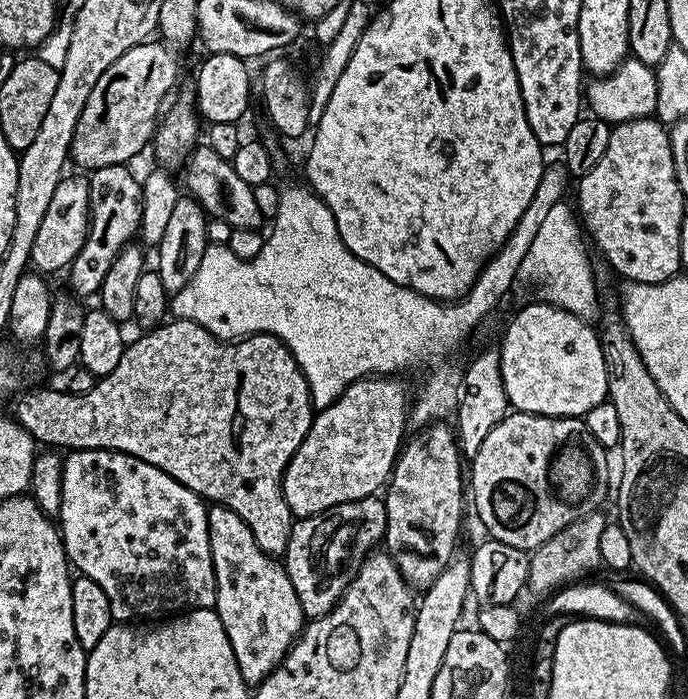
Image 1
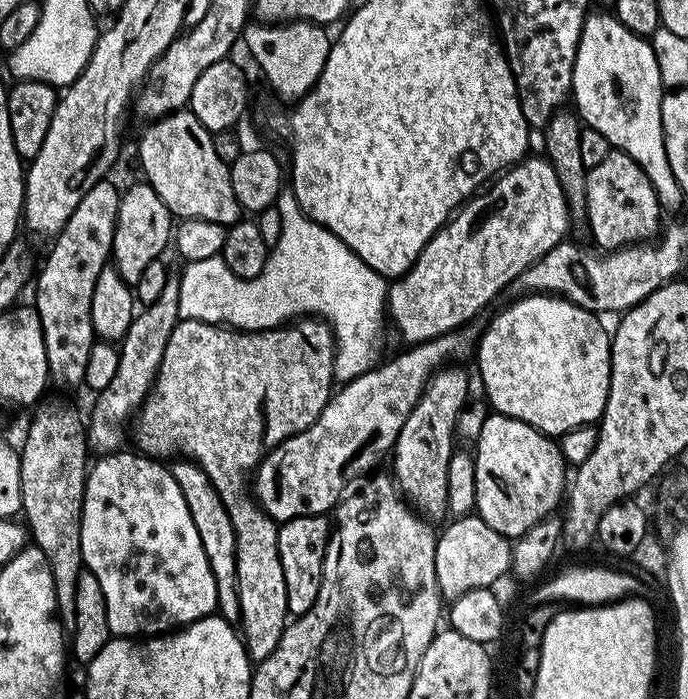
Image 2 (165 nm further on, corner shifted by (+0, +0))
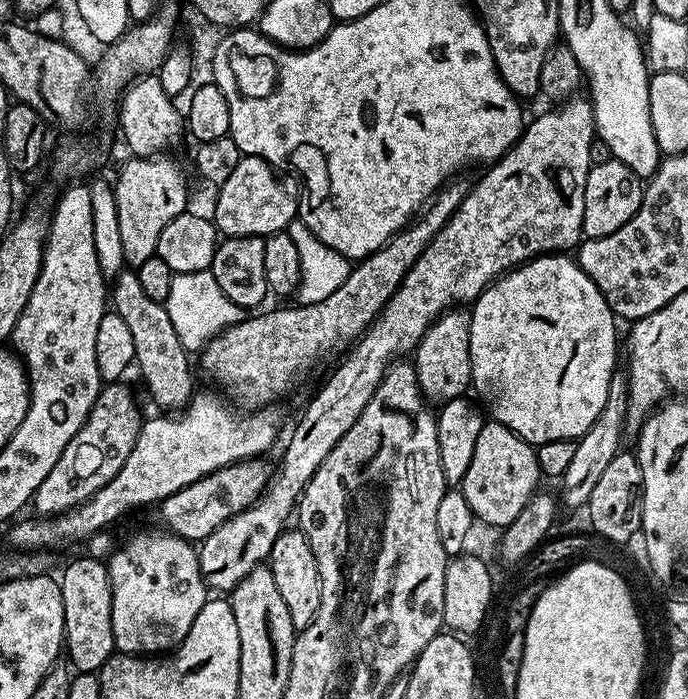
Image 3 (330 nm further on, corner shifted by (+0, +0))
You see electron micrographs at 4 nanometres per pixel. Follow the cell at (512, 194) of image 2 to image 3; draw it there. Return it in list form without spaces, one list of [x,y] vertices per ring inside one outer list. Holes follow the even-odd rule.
[[[580,99],[563,101],[559,106],[553,107],[556,108],[553,112],[544,112],[537,120],[529,119],[516,145],[495,161],[477,184],[473,183],[469,187],[458,210],[454,210],[448,224],[438,230],[426,250],[422,250],[418,262],[410,266],[400,288],[394,290],[379,316],[372,321],[363,336],[355,341],[354,347],[347,353],[349,356],[329,374],[328,381],[313,394],[312,401],[305,406],[304,413],[301,414],[300,421],[284,448],[280,468],[278,464],[260,499],[234,518],[222,522],[222,526],[218,526],[218,530],[211,532],[199,545],[202,578],[209,589],[216,591],[217,588],[220,591],[217,593],[220,594],[231,593],[232,589],[238,586],[238,582],[242,582],[242,578],[250,574],[250,570],[261,567],[267,561],[274,542],[281,532],[285,531],[287,524],[284,523],[287,522],[288,515],[291,512],[293,515],[300,497],[304,495],[304,488],[310,478],[314,478],[318,466],[322,466],[326,454],[330,454],[330,450],[338,446],[342,434],[346,434],[346,430],[354,426],[358,414],[362,414],[366,402],[370,402],[374,390],[384,381],[384,374],[393,361],[403,357],[400,356],[403,352],[411,353],[415,350],[428,327],[443,312],[449,311],[453,306],[464,306],[475,301],[493,280],[499,280],[505,272],[519,268],[538,256],[567,253],[581,243],[586,178],[593,165],[590,146],[592,141],[597,139],[597,134],[591,99]]]

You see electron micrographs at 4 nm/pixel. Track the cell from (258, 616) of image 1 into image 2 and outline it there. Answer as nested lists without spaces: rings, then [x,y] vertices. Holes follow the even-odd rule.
[[[187,458],[177,459],[176,462],[176,465],[171,465],[170,471],[174,482],[178,482],[178,490],[182,490],[182,498],[186,498],[186,506],[190,510],[190,518],[194,518],[198,538],[202,538],[202,550],[206,550],[210,570],[214,570],[214,582],[218,586],[216,607],[219,615],[226,620],[239,621],[240,603],[236,593],[236,539],[234,526],[230,522],[230,514],[222,498],[218,498],[214,486],[198,465]]]

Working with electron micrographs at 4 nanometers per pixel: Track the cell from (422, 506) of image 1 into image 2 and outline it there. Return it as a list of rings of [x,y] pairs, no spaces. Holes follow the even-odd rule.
[[[445,366],[429,378],[424,397],[417,402],[414,410],[410,410],[410,418],[406,418],[406,426],[402,426],[390,456],[390,472],[397,488],[421,516],[432,522],[443,521],[448,512],[446,474],[454,451],[452,435],[456,432],[460,411],[468,400],[468,376],[460,368],[463,367]]]

